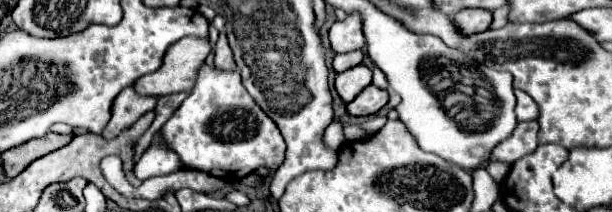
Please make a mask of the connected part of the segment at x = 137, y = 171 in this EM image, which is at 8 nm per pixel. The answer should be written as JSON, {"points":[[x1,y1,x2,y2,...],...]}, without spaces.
{"points":[[156,131,150,147,142,153,140,161,135,165,134,174,138,179,170,175,174,171,186,169,186,165,182,165,182,161,178,159,178,155,162,141,164,139,160,137,160,131]]}

